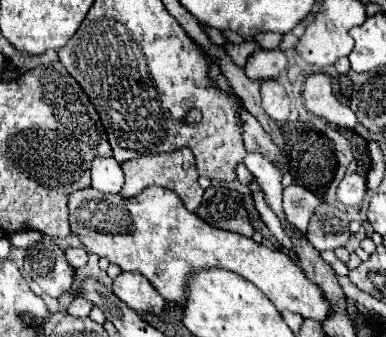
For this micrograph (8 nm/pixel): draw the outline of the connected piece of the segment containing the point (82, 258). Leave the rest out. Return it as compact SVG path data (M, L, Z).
M67 248L65 256L67 256L69 264L73 264L75 268L81 268L87 264L87 250L83 250L83 248Z

